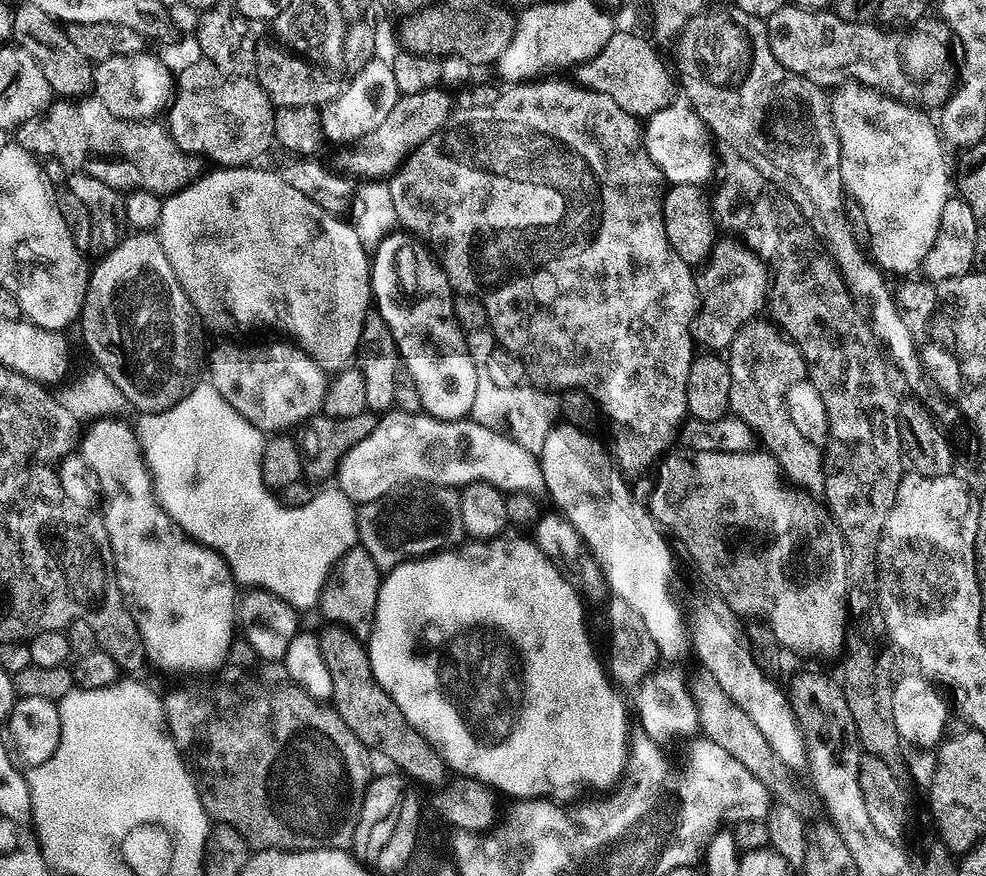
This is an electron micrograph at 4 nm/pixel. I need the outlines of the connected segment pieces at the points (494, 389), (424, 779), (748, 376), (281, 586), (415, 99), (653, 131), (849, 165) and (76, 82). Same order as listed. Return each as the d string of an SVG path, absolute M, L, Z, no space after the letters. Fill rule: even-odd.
M490 360L474 362L475 370L478 372L478 387L470 418L487 428L505 427L507 435L524 449L541 451L548 434L553 431L561 419L562 404L559 397L551 391L548 393L530 384L518 387L497 386L491 375L493 366Z
M339 626L331 629L328 640L325 641L326 659L333 671L338 674L335 677L336 691L334 693L334 707L343 716L351 730L355 732L362 743L371 750L375 750L379 755L384 755L397 769L424 784L440 784L450 775L450 768L445 763L444 757L437 751L435 745L427 740L419 729L412 724L410 716L403 713L394 702L390 694L386 694L383 685L374 678L374 670L370 666L367 647L362 643L361 637L353 636L346 628Z
M757 318L751 320L749 324L744 324L742 330L732 339L732 343L726 352L728 369L732 375L732 386L730 388L730 409L738 417L742 418L752 427L755 439L762 443L763 451L769 452L780 464L781 473L789 481L808 480L811 476L816 476L820 472L821 449L811 444L802 436L801 431L795 425L793 409L784 399L788 396L788 391L799 382L805 375L809 375L810 369L804 356L798 350L798 346L792 343L775 323L767 319Z
M211 382L197 383L182 402L164 412L151 413L147 420L148 432L160 447L161 454L168 459L172 480L180 491L180 500L184 503L183 523L191 539L220 553L237 585L244 587L245 584L248 590L272 592L297 610L315 609L336 565L351 548L357 547L360 538L360 531L356 528L357 505L339 490L317 491L308 505L294 506L268 492L272 490L263 478L265 433L242 418L242 414L218 394Z
M444 86L422 90L422 94L401 96L400 101L386 114L386 122L377 132L371 132L355 145L356 172L360 178L388 178L400 167L408 153L417 148L426 138L447 128L452 116L452 96Z
M673 102L662 110L655 112L653 116L647 117L642 128L642 135L644 137L644 149L650 154L654 166L658 166L658 170L669 185L698 184L704 186L707 185L708 179L710 179L709 181L713 179L718 168L718 159L716 160L718 156L714 151L713 133L689 103L681 102L679 104L679 102Z
M855 82L837 87L831 102L834 126L840 139L844 190L855 204L862 206L862 214L866 218L866 235L872 239L872 259L885 273L897 272L900 278L919 273L940 234L940 223L946 206L954 198L954 164L951 159L948 161L949 149L940 135L939 127L933 117L931 120L926 113L920 112L924 110L919 107L905 104L884 92Z
M21 2L20 5L17 3L12 14L12 34L28 52L34 54L38 66L42 66L42 74L46 74L46 82L50 82L53 93L84 94L87 93L84 91L92 88L93 65L80 53L78 46L70 42L65 25L46 14L46 10L40 10L38 6L27 2Z

